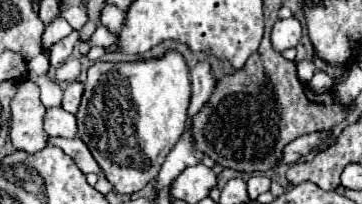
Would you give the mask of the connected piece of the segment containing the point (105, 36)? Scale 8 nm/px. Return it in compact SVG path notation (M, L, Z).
M100 25L98 29L96 29L96 33L92 35L92 45L100 45L100 47L110 47L112 43L116 41L116 35L114 33L110 33L104 25Z

